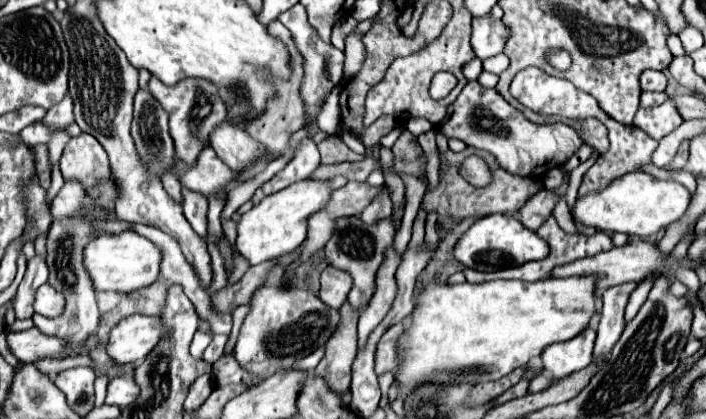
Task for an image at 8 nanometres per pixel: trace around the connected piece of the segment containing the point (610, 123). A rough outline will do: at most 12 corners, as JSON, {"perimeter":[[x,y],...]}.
{"perimeter":[[601,108],[609,150],[583,176],[579,196],[651,164],[657,140]]}

